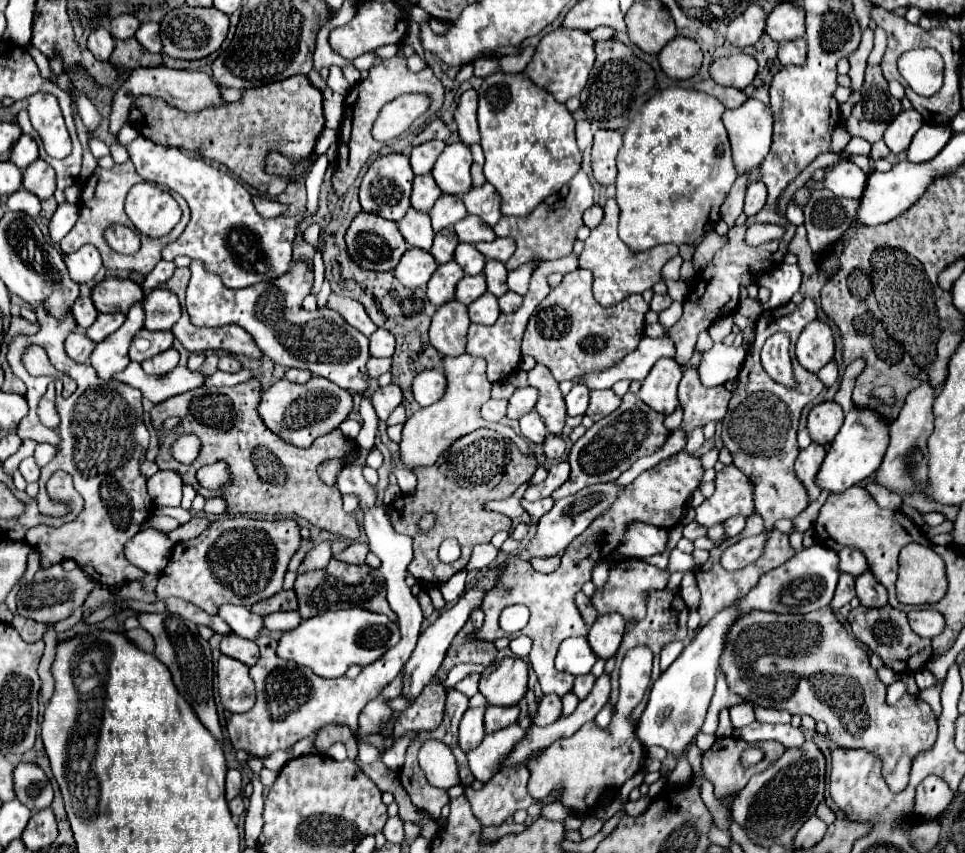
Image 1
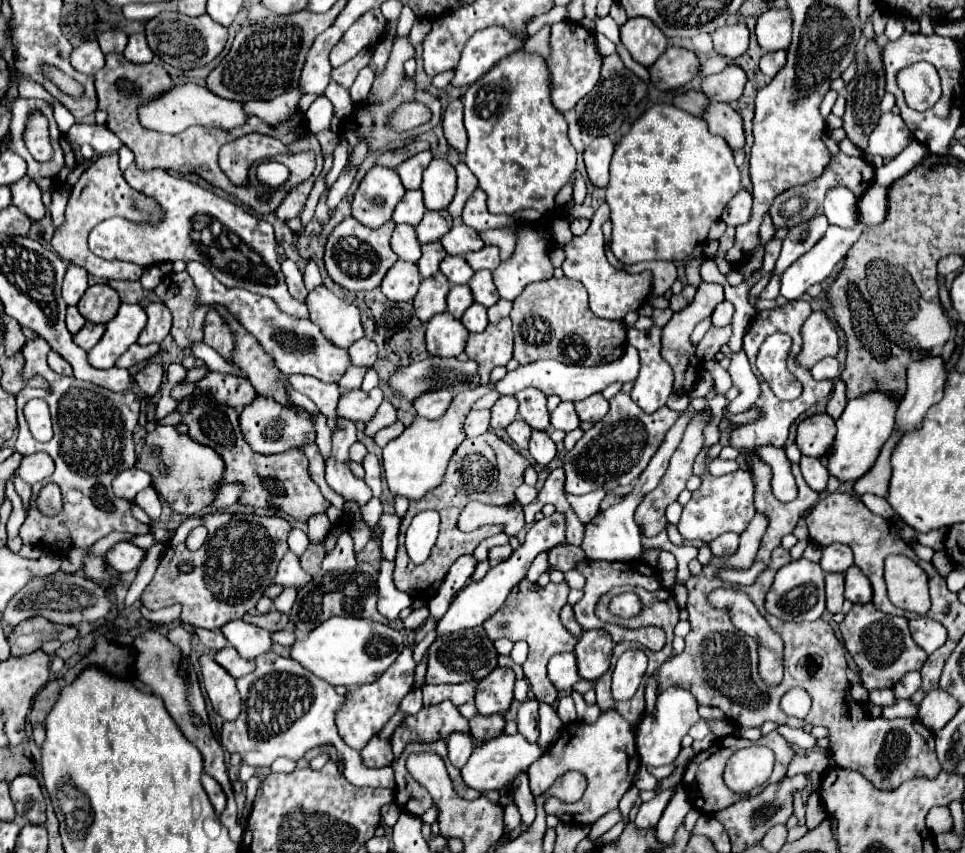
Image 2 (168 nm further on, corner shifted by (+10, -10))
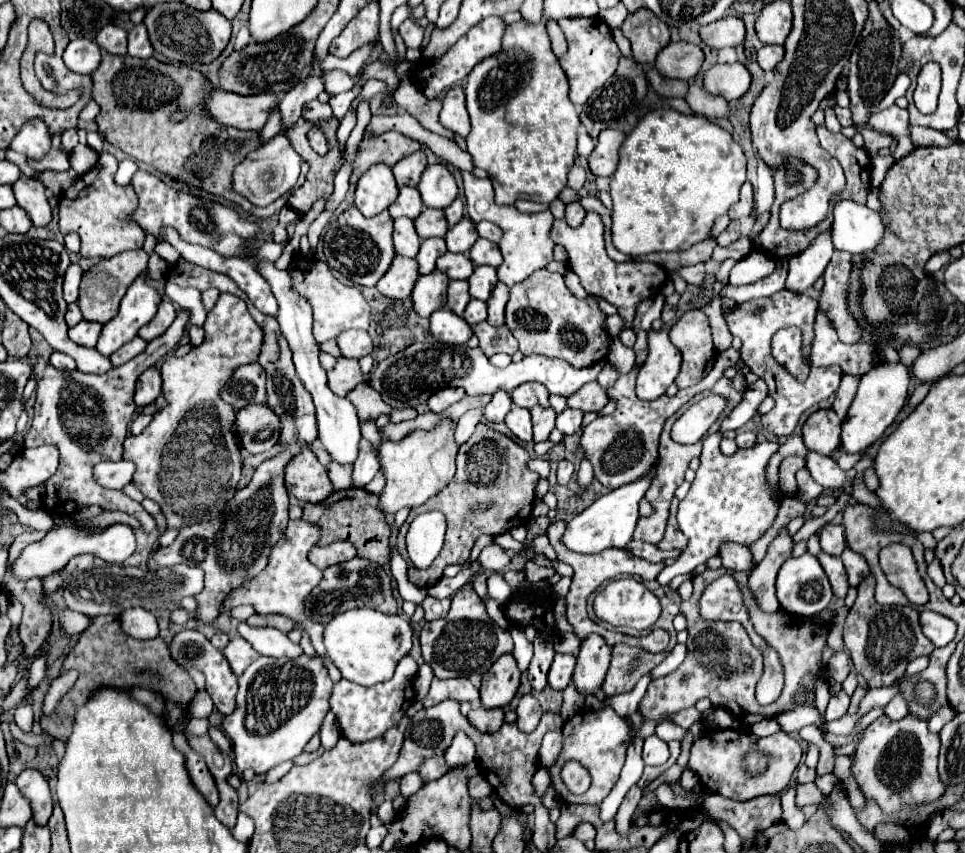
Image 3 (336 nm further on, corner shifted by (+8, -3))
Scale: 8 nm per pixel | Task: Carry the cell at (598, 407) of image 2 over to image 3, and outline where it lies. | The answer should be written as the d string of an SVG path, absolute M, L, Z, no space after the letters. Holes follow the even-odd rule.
M589 382L581 386L575 394L567 398L569 408L579 408L583 412L599 412L607 404L609 396L603 388L599 388L597 382Z

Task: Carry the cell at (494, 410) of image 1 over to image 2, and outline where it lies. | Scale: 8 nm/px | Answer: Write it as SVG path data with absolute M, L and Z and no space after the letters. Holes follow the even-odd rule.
M471 411L465 419L465 433L467 437L479 437L485 431L489 431L489 419L491 419L491 411Z

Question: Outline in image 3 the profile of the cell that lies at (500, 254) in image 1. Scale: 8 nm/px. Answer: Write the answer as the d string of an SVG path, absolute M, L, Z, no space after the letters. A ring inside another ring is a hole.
M479 238L471 250L469 250L469 258L473 260L475 266L481 266L481 264L489 264L489 266L499 266L503 262L503 256L499 252L499 246L489 242L489 240L483 240Z

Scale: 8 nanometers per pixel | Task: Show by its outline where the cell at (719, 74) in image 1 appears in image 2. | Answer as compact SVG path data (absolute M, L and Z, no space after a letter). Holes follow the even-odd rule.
M727 65L721 73L703 77L703 93L711 101L731 103L743 95L745 83L747 83L745 71L737 65Z

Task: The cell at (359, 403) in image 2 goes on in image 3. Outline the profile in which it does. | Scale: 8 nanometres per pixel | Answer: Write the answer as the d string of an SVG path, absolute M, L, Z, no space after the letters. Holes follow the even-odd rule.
M337 358L337 364L327 372L329 378L329 388L337 394L337 396L347 396L347 392L351 388L355 388L359 382L365 382L367 376L359 370L357 360L353 358Z

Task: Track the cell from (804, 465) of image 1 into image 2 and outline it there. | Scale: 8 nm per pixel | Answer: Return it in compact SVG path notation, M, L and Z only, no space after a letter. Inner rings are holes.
M801 457L799 467L801 467L801 473L803 473L805 483L807 483L813 491L821 493L821 491L825 489L825 485L827 485L827 479L829 479L829 473L827 473L827 469L821 465L821 461L815 459L815 457Z

